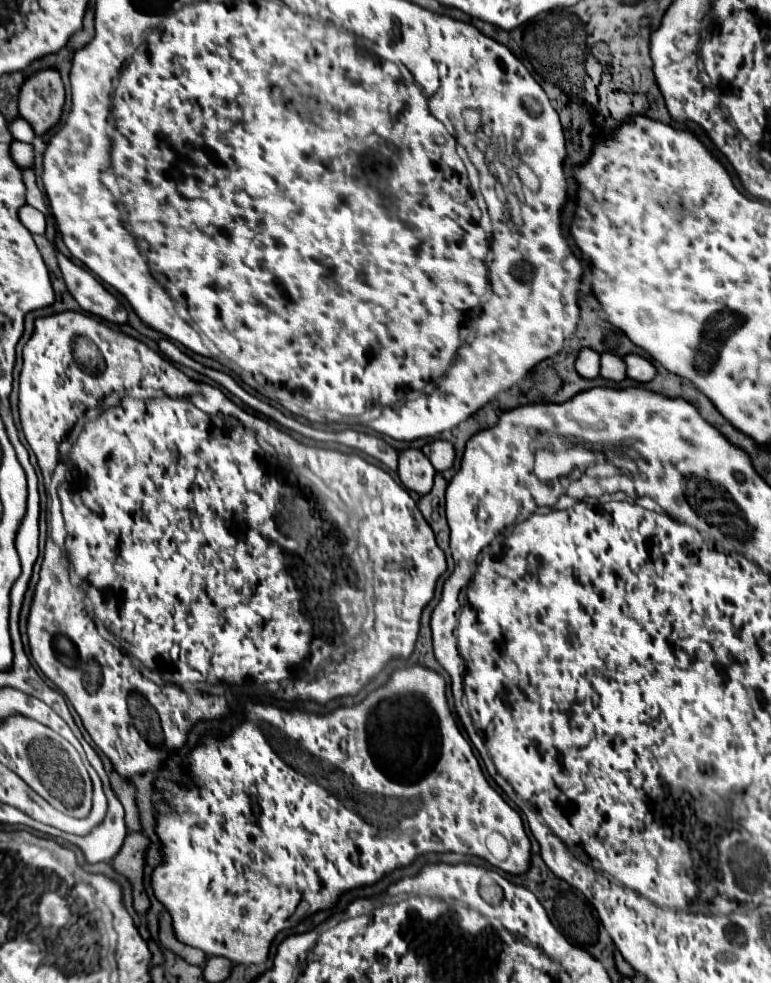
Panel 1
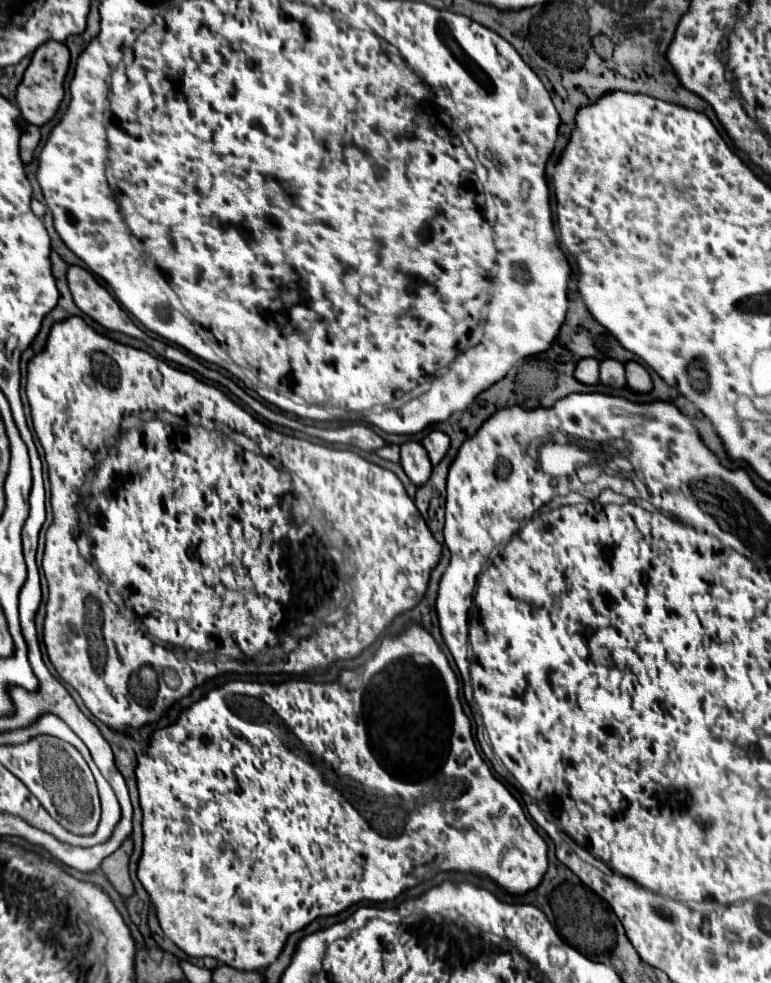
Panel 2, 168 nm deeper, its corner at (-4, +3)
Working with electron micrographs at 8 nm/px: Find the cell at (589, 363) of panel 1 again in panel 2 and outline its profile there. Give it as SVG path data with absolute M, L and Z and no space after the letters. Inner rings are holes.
M593 357L581 359L577 363L575 377L577 377L577 381L581 381L585 385L595 385L599 381L599 361L593 359Z

